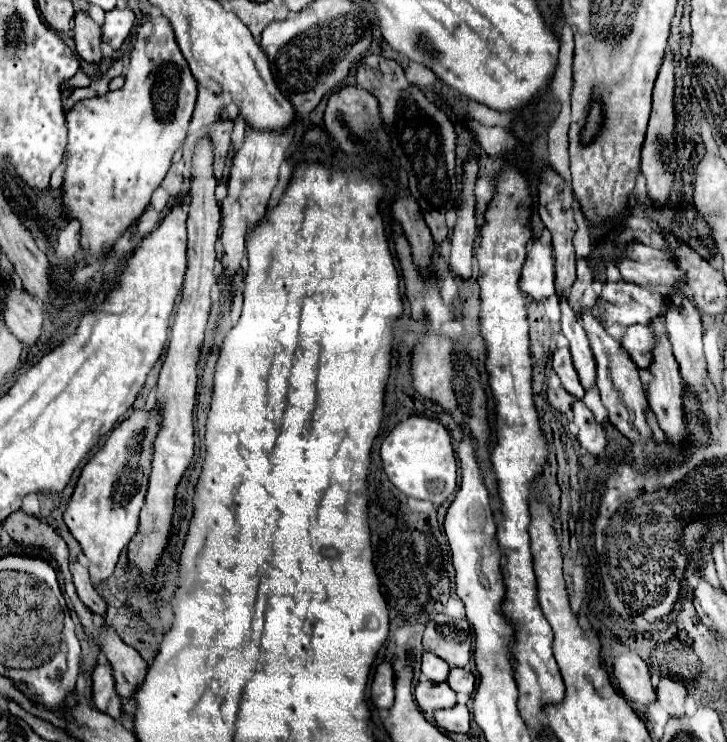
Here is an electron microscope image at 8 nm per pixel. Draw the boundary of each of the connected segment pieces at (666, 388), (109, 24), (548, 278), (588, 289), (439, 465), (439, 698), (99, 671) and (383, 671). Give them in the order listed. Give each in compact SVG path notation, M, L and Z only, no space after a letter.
M662 318L652 320L650 328L656 332L658 342L656 342L656 348L654 348L654 364L650 366L650 372L654 374L654 382L646 388L648 402L650 402L652 412L658 418L658 426L666 434L666 438L672 444L680 444L682 436L688 432L688 420L686 420L686 414L684 414L684 384L682 384L680 372L678 372L678 364L676 364L676 360L672 356L672 346L668 342Z
M114 8L106 12L106 20L102 26L102 42L110 44L114 50L122 46L134 26L134 12L128 8Z
M540 240L528 244L528 256L522 266L518 284L532 302L544 302L546 298L556 294L552 246L546 246Z
M586 258L578 260L578 278L570 290L568 302L572 304L574 312L582 312L584 308L592 308L594 306L594 298L596 298L596 290L594 290L594 278L592 278L592 270L586 262Z
M410 416L398 422L382 442L382 464L390 482L406 496L442 504L456 490L456 458L446 428L430 418Z
M420 680L416 684L414 696L426 716L430 716L438 708L450 708L452 704L456 704L456 694L446 682L432 684L430 680Z
M98 664L92 674L92 700L100 712L106 712L112 718L120 718L122 702L116 692L116 682L112 676L110 664Z
M388 662L376 666L372 684L370 684L370 702L378 710L390 708L394 704L394 670Z

